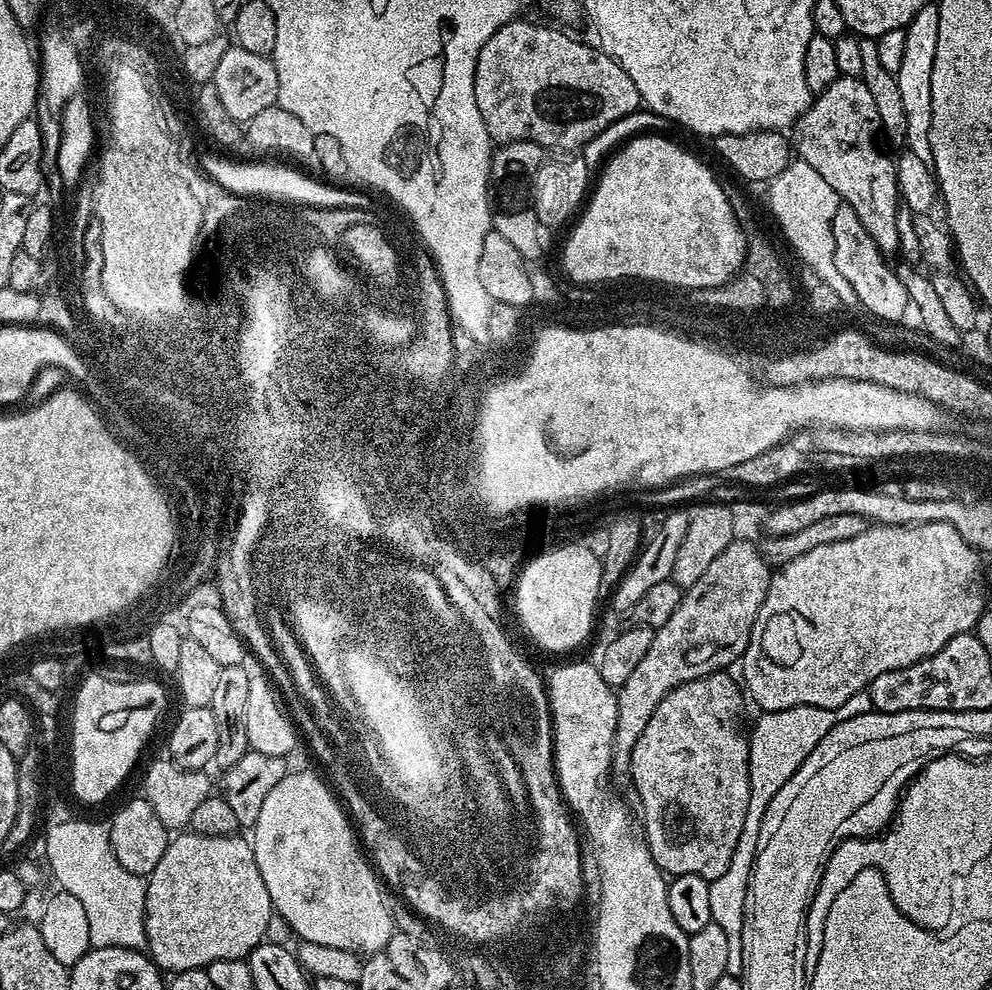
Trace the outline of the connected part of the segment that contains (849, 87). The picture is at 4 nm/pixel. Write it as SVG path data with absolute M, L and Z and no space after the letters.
M840 76L825 92L813 99L812 105L794 125L794 152L814 170L818 170L837 191L843 203L854 206L866 234L874 238L885 258L900 252L898 210L902 203L895 159L884 153L878 106L859 76Z

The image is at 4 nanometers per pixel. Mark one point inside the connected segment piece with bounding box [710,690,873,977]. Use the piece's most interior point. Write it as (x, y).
(780, 741)

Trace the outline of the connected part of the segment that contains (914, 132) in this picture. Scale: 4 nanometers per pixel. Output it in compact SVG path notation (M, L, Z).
M930 2L914 16L904 29L906 34L906 55L902 67L895 72L898 90L906 113L906 148L924 161L932 160L930 130L934 122L934 97L930 95L930 80L934 75L934 53L938 50L938 18L940 5Z

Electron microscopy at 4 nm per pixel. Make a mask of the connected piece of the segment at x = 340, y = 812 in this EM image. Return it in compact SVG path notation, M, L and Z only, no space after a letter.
M289 771L282 782L278 782L278 786L266 794L258 822L250 832L250 843L262 882L266 882L266 890L270 890L275 915L279 919L281 916L301 936L299 939L303 943L371 954L386 946L388 939L394 935L394 925L389 921L385 906L380 903L376 893L376 888L382 882L369 857L362 851L341 801L329 785L328 788L312 772Z

